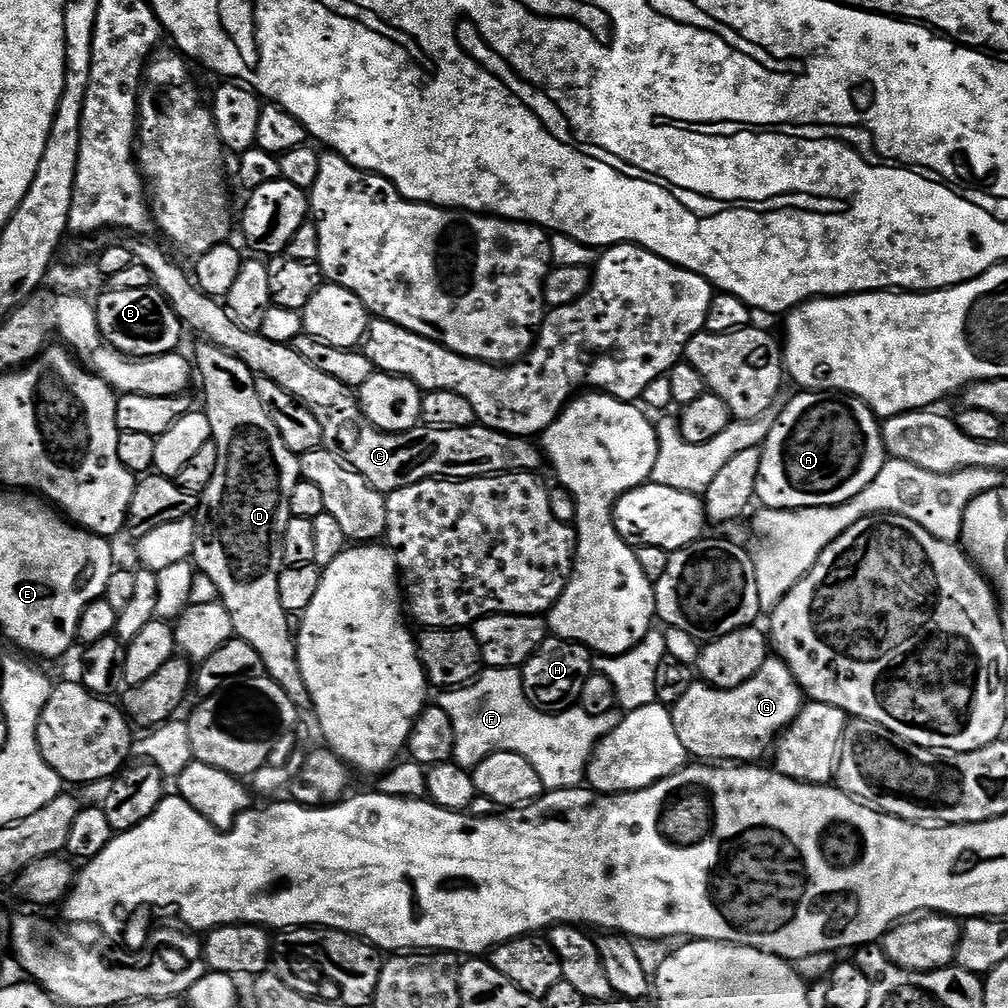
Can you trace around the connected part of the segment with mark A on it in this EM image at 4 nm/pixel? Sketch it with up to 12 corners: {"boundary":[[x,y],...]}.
{"boundary":[[800,390],[760,448],[756,500],[825,508],[886,459],[865,400]]}

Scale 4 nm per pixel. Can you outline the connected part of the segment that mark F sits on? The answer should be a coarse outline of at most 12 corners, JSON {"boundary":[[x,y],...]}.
{"boundary":[[518,668],[439,693],[452,760],[522,754],[545,789],[579,788],[624,712],[530,703]]}

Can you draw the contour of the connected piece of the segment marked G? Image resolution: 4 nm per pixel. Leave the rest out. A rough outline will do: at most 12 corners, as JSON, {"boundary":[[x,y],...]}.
{"boundary":[[783,660],[670,711],[689,757],[760,762],[801,707]]}

